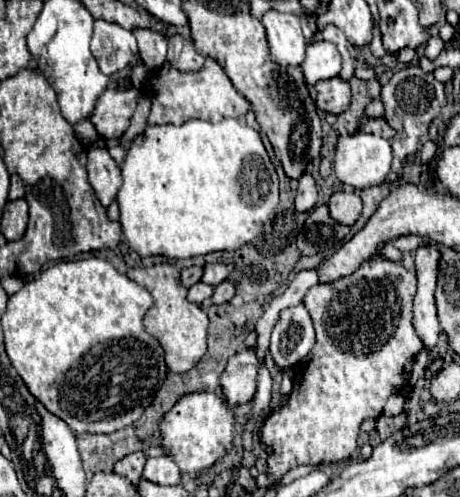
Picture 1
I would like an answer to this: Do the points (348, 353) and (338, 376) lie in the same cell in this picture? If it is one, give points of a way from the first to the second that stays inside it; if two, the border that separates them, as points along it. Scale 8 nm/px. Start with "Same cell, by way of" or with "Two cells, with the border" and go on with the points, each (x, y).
Same cell, by way of (341, 365)

